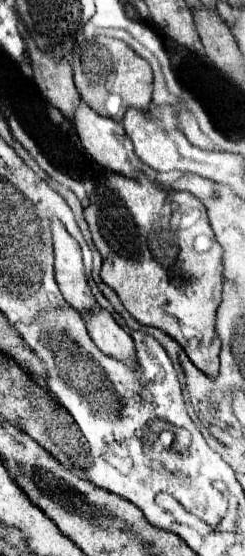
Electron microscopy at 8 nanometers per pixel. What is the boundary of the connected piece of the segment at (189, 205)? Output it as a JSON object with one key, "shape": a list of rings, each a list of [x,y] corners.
{"shape":[[[107,171],[105,175],[99,177],[97,181],[97,187],[89,199],[89,205],[83,209],[85,213],[85,219],[89,223],[89,229],[91,229],[91,235],[93,235],[93,243],[95,247],[99,249],[101,257],[103,257],[103,267],[101,267],[101,279],[103,283],[107,283],[121,299],[121,303],[125,305],[125,309],[141,323],[141,325],[149,325],[149,327],[159,327],[163,331],[167,331],[183,349],[185,353],[189,355],[189,359],[203,371],[207,373],[209,377],[215,377],[219,373],[219,349],[221,349],[221,341],[215,333],[215,311],[217,311],[217,305],[221,303],[221,245],[215,241],[215,235],[213,235],[213,229],[209,225],[209,219],[207,219],[207,211],[205,211],[205,205],[195,199],[191,193],[185,193],[185,191],[165,191],[161,185],[153,183],[149,177],[145,177],[145,173],[141,173],[137,179],[129,179],[121,173],[113,173],[113,171]]]}

